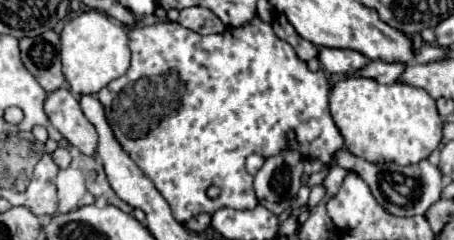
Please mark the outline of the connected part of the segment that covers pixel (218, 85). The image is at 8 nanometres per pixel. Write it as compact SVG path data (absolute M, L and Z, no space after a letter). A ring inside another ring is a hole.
M259 16L245 26L209 36L187 30L177 22L157 22L133 28L129 32L129 48L131 66L127 74L109 82L97 98L105 106L105 118L121 148L151 178L181 224L203 212L213 214L223 206L237 210L255 208L259 200L253 190L253 176L245 170L245 160L251 154L269 158L283 152L289 130L295 130L299 154L305 160L319 158L321 162L331 162L333 154L343 148L343 136L329 114L329 82L325 72L311 72L293 46L277 38L271 24ZM211 184L219 188L217 198L207 196Z

